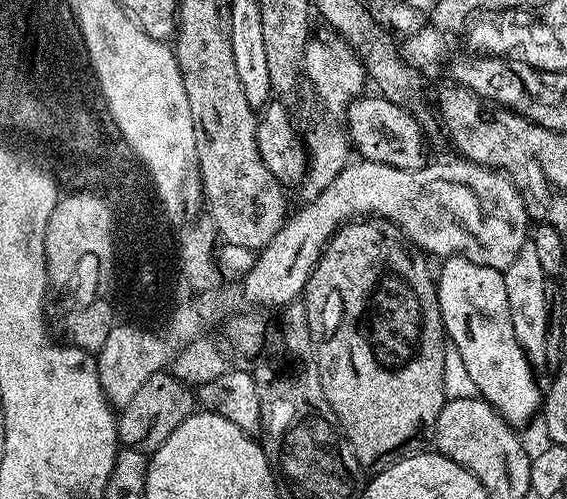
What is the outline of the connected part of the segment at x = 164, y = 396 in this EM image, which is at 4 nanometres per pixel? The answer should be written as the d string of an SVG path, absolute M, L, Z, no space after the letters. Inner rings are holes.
M166 370L158 371L153 377L149 377L149 381L145 381L145 385L141 385L141 389L137 389L133 401L129 401L129 405L118 412L119 443L144 453L156 451L165 437L169 437L169 433L173 433L173 429L177 429L181 421L188 419L196 407L196 396L180 379Z

